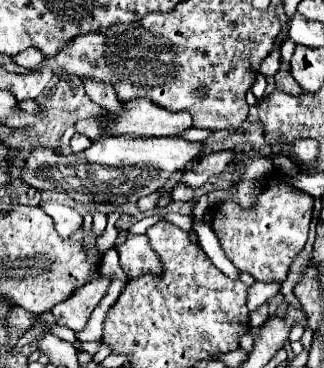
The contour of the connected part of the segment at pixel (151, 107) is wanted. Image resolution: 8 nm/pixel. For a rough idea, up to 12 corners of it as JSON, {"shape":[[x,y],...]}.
{"shape":[[148,98],[102,108],[106,136],[178,136],[194,128],[190,112]]}

